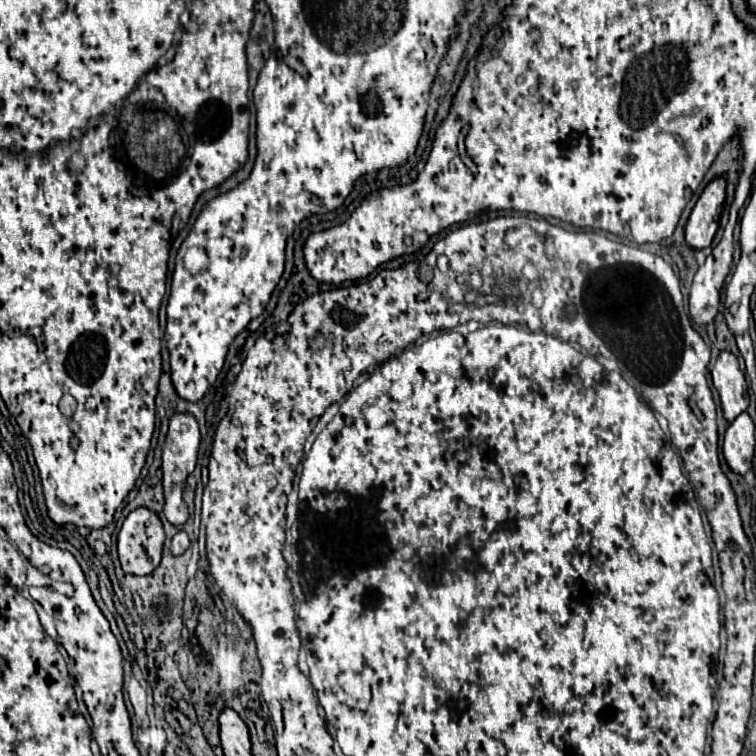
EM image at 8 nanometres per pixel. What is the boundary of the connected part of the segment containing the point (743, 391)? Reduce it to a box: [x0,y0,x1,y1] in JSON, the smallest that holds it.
[712,353,748,423]

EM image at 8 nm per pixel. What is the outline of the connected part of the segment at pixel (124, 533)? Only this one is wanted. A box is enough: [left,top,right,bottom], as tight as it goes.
[117,509,164,575]

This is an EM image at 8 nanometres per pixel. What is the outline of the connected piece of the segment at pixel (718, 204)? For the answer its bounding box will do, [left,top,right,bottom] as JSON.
[686,175,726,249]

